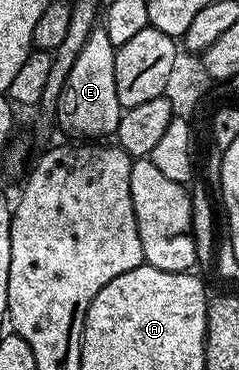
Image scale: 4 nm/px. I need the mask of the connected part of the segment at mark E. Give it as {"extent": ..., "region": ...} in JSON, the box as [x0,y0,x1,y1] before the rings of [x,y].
{"extent":[55,23,123,139],"region":[[[97,23],[89,33],[88,41],[77,54],[72,73],[66,79],[66,87],[58,99],[55,119],[59,132],[79,139],[104,139],[113,136],[119,127],[123,108],[116,96],[115,53],[108,38],[105,24]]]}

